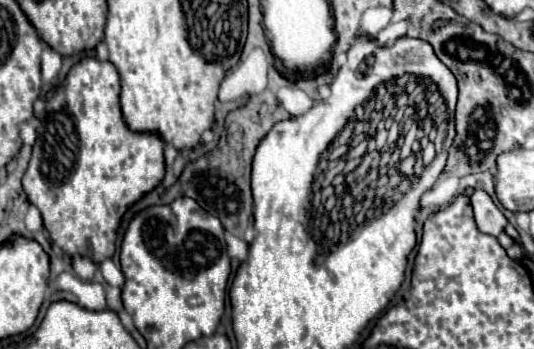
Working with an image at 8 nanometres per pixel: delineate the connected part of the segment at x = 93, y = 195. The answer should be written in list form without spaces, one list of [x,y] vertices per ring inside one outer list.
[[[85,56],[69,70],[67,78],[45,96],[45,116],[37,126],[37,140],[23,176],[23,188],[29,200],[41,210],[49,236],[69,258],[75,254],[91,254],[95,262],[111,258],[121,216],[145,192],[153,190],[165,174],[161,136],[157,132],[133,132],[125,124],[119,90],[117,68],[109,60],[101,62],[95,56]]]

